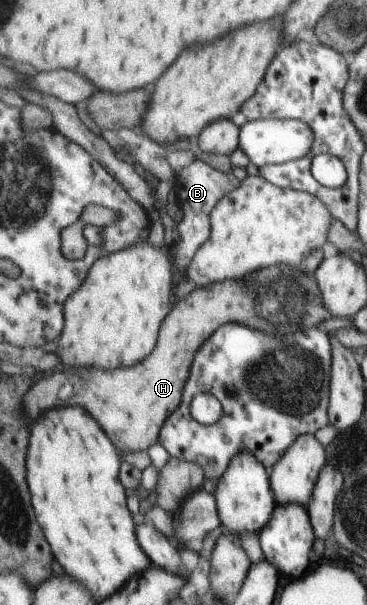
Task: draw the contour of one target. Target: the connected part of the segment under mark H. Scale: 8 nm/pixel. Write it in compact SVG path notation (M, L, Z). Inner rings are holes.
M287 264L251 272L243 281L229 280L205 288L196 287L173 306L172 313L161 326L156 349L143 362L113 372L91 366L65 369L65 372L63 368L55 370L52 376L38 381L25 394L23 408L37 418L53 406L85 406L125 454L148 451L158 442L165 421L180 408L197 353L221 326L239 321L255 328L261 326L261 332L266 334L286 334L319 326L332 318L321 300L321 288L315 275Z

